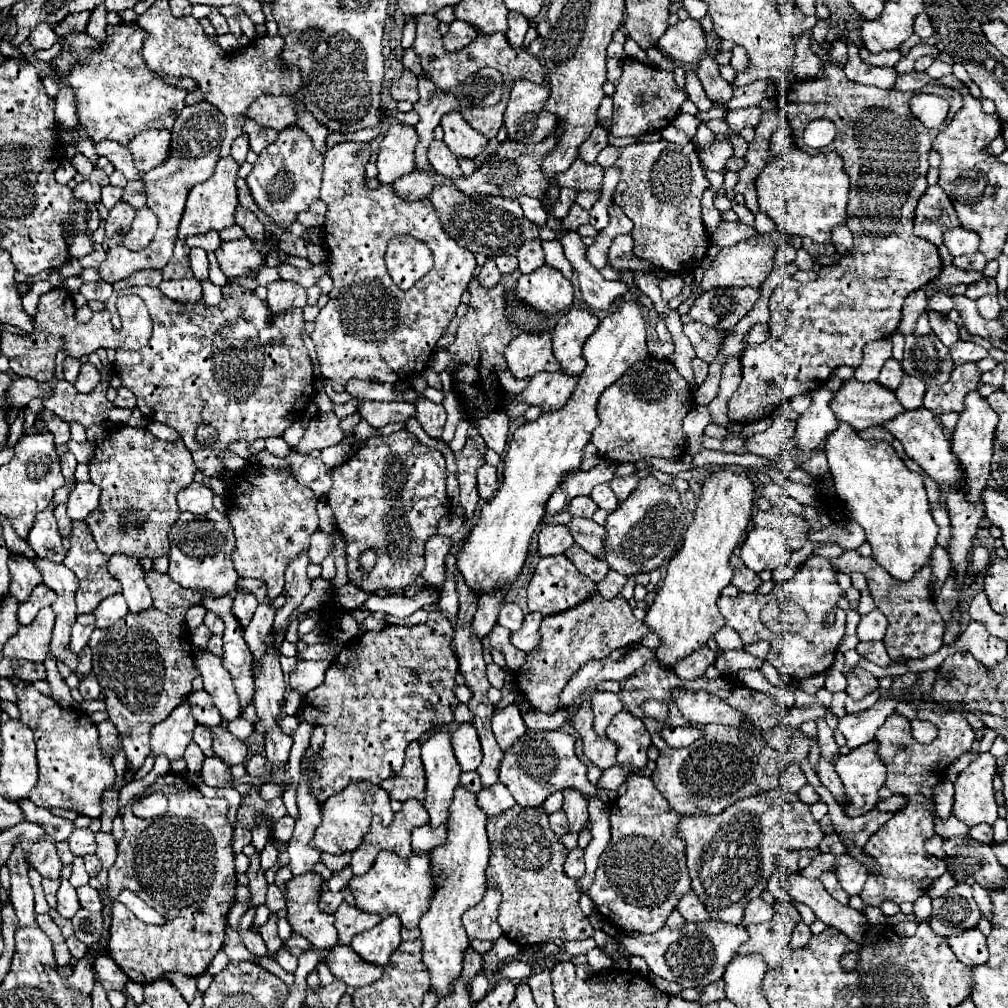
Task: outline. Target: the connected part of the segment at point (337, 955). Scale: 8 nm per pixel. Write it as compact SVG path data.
M337 944L329 948L329 954L323 958L323 962L329 966L335 978L343 980L347 986L353 988L373 984L383 976L383 968L375 968L375 964L367 964L365 960L359 960L359 956L351 952L351 946Z

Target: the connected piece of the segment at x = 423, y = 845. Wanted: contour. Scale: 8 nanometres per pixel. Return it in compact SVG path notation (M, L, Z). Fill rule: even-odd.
M425 824L423 828L415 828L415 832L411 832L411 848L415 854L425 854L431 852L433 848L441 846L443 840L447 838L447 828L431 828L429 824Z

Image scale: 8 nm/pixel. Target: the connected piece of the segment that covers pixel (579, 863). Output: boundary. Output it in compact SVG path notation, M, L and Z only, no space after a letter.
M575 848L569 852L567 860L565 860L565 874L569 878L575 878L579 880L583 874L585 874L585 862L583 862L583 850Z

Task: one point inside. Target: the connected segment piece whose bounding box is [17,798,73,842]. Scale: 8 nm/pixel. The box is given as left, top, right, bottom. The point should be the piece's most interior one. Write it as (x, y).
(58, 828)

